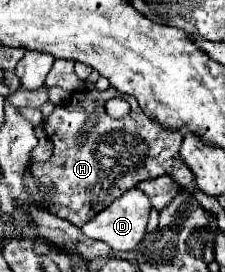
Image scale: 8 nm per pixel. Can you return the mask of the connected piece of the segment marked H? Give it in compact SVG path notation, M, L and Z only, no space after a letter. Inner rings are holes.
M109 87L107 91L79 91L75 95L71 95L69 99L69 125L67 127L57 127L59 125L59 117L55 117L55 127L49 127L49 119L45 121L45 133L49 135L49 139L53 141L55 145L55 151L51 155L49 161L45 163L33 163L31 165L31 171L33 175L43 181L45 187L51 187L53 189L53 203L49 205L49 211L71 221L73 225L77 227L83 227L89 219L93 219L101 209L105 209L107 205L111 205L115 199L119 199L123 193L127 193L129 189L133 189L139 181L145 181L145 179L155 179L155 177L161 177L161 175L171 175L175 177L175 181L179 181L181 187L187 187L191 191L191 187L195 185L193 181L193 173L191 169L183 163L181 155L179 155L179 147L181 147L181 141L183 141L183 135L181 133L171 133L169 129L163 129L157 121L149 121L149 117L139 109L137 101L133 101L133 97L129 95L121 95L125 101L129 101L131 105L131 113L121 117L121 119L113 119L107 115L105 111L105 103L111 99L111 97L119 97L117 89L115 87ZM73 111L79 115L79 125L85 121L85 115L91 113L91 111L97 111L101 117L97 129L91 133L91 137L87 139L87 143L77 149L73 145L73 137L79 133L81 127L71 127L71 115Z

